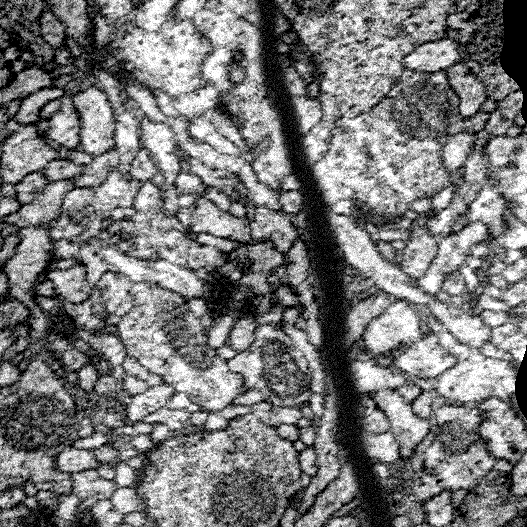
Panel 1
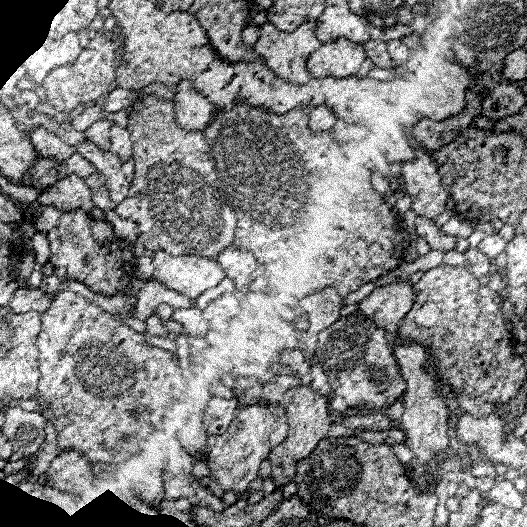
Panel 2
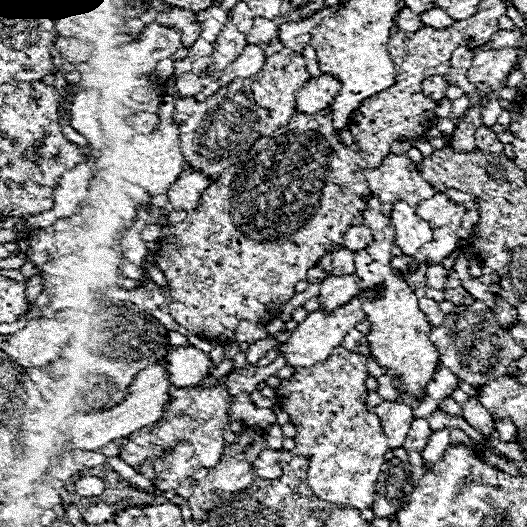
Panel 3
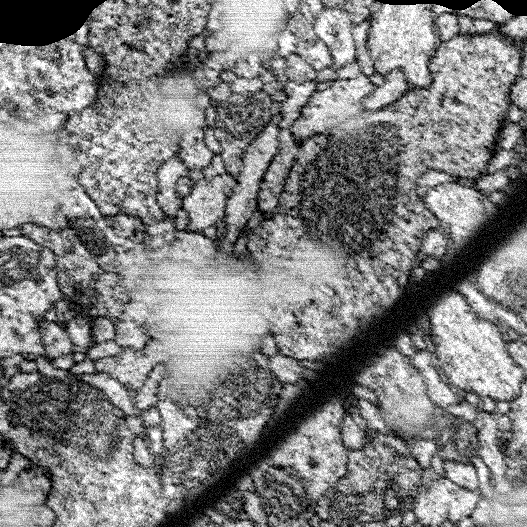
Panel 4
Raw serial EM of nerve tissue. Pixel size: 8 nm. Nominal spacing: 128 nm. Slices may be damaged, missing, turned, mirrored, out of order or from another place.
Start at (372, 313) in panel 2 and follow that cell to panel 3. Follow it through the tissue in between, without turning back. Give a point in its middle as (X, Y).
(187, 368)

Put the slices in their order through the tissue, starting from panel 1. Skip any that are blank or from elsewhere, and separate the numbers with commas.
1, 4, 3, 2

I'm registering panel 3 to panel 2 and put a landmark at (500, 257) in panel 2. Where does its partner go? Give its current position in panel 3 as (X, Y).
(257, 446)

